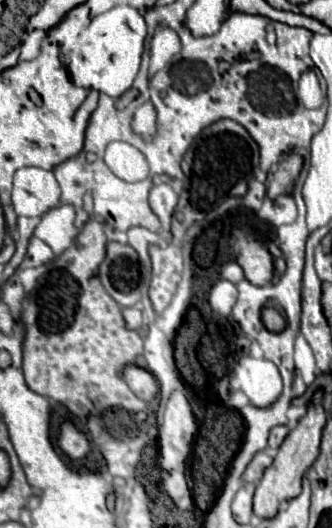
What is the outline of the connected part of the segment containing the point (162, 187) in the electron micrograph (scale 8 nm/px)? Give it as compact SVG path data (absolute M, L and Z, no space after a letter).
M156 184L150 190L150 208L160 218L162 228L170 230L170 218L176 208L178 194L168 184Z

